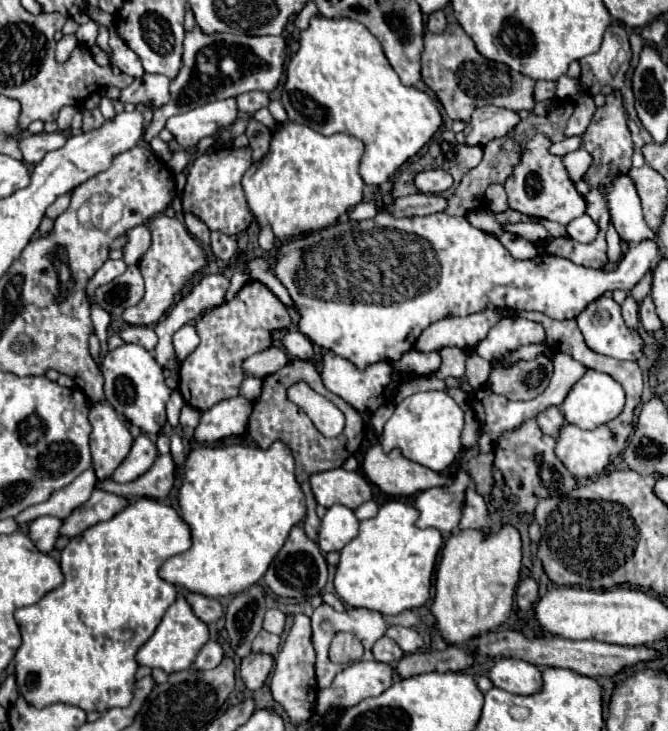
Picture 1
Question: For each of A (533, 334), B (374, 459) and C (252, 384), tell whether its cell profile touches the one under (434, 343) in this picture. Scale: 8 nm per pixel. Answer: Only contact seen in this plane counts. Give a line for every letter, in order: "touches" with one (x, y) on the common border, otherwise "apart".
A: touches (489, 329)
B: apart
C: apart

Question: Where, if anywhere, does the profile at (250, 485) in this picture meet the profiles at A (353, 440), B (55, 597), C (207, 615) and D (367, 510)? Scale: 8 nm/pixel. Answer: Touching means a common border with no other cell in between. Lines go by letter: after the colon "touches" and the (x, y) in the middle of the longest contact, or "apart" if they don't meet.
A: touches (294, 472)
B: touches (177, 553)
C: touches (204, 595)
D: apart

